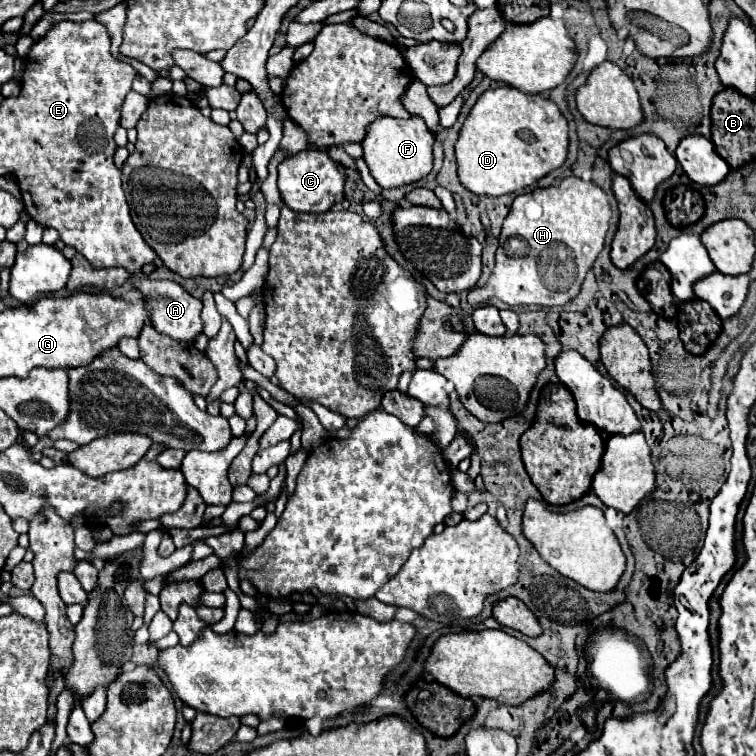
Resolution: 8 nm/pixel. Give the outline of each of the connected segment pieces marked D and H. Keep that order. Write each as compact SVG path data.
M514 87L484 91L470 109L454 145L458 179L474 195L500 197L520 191L558 169L568 153L568 125L558 107Z
M566 177L556 185L518 195L500 231L494 273L484 287L468 291L468 303L476 307L490 297L498 297L508 305L554 307L572 301L604 247L610 217L606 193L580 177Z

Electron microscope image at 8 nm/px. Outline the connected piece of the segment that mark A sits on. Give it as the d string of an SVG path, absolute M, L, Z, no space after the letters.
M144 273L130 275L128 281L134 283L134 289L142 293L146 309L150 311L150 323L158 333L164 333L176 341L194 341L194 337L202 333L202 319L200 319L202 301L192 297L182 285L178 285L176 281L156 281Z

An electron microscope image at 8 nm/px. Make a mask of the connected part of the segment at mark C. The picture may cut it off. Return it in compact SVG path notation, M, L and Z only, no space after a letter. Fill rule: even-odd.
M304 149L278 165L278 189L284 205L294 211L326 213L334 205L336 197L340 197L344 191L344 173L340 171L340 165L328 157L326 151Z

